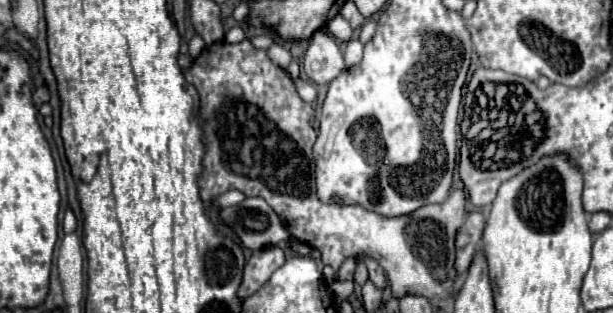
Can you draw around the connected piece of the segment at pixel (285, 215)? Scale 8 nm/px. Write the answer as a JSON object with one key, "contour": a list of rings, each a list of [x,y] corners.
{"contour":[[[249,39],[231,45],[225,41],[217,41],[203,49],[203,53],[191,63],[191,67],[183,69],[185,79],[195,85],[199,93],[199,121],[203,129],[205,141],[205,157],[203,157],[203,173],[199,177],[199,195],[205,203],[225,193],[229,187],[247,195],[261,195],[271,209],[283,219],[283,225],[297,241],[317,249],[321,253],[323,265],[339,269],[339,265],[349,257],[371,257],[375,259],[387,273],[393,295],[403,297],[405,293],[415,293],[423,297],[447,297],[451,295],[457,273],[453,269],[455,261],[455,233],[463,225],[465,219],[465,191],[455,189],[447,201],[439,205],[425,205],[415,213],[403,217],[379,217],[379,213],[371,213],[361,205],[343,205],[343,203],[321,203],[315,189],[315,159],[311,147],[315,143],[315,129],[311,127],[313,107],[305,103],[287,75],[283,71],[281,83],[281,67],[271,63],[265,49],[255,49]]]}

